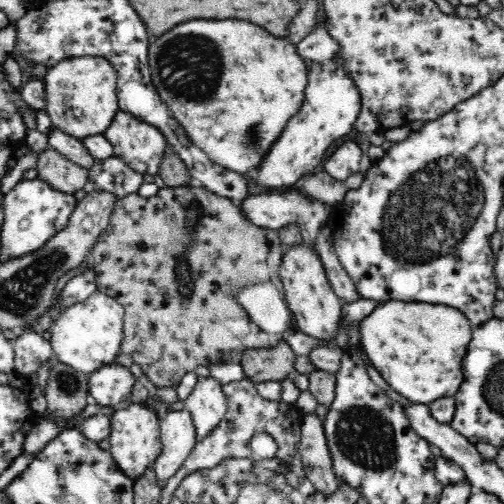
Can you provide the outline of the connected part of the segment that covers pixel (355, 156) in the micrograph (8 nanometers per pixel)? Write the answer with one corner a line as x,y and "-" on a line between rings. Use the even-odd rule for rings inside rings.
348,138
340,145
327,161
324,162
324,170
334,179
343,182
350,174
358,172
362,150
354,140

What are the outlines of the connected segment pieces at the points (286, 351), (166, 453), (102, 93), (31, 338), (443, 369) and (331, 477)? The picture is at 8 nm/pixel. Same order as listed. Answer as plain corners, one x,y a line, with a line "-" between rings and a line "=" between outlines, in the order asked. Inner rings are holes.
284,340
274,348
252,348
243,352
241,365
247,379
252,383
282,382
295,373
297,354
=
186,409
171,410
159,426
162,451
152,467
159,484
164,485
191,455
197,439
192,416
=
65,58
47,69
43,83
46,93
44,110
49,114
51,123
74,138
82,140
92,135
104,135
118,112
117,72
105,58
=
32,329
20,331
12,341
15,352
14,368
18,374
30,375
37,372
42,364
54,357
50,341
=
391,300
378,305
359,322
359,346
369,364
412,403
454,397
462,385
462,358
472,338
472,324
463,312
444,304
=
311,413
303,416
301,424
301,464
312,486
318,492
330,496
338,490
340,482
333,469
323,421
315,413

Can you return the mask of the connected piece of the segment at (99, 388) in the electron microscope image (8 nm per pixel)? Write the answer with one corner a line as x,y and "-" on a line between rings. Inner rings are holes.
108,363
89,375
89,395
101,408
117,409
130,401
130,394
137,382
125,366

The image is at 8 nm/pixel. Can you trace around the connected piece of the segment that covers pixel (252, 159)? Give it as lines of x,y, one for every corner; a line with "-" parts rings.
190,20
186,24
178,24
178,28
170,28
170,32
156,37
156,42
150,44
148,60
153,85
156,87
162,102
168,105
168,110
172,113
172,116
186,131
186,135
188,135
190,141
198,148
201,148
212,162
243,175
250,172
250,170
256,170
262,164
262,160
270,152
272,144
282,134
286,122
300,110
304,100
304,89
307,85
308,71
302,57
297,53
296,45
291,44
288,39
278,39
257,24
246,20

